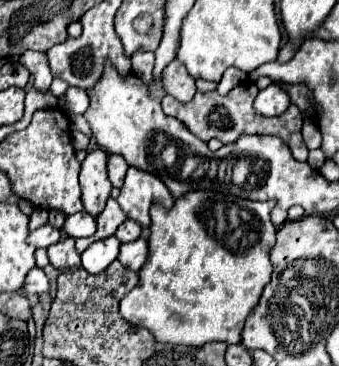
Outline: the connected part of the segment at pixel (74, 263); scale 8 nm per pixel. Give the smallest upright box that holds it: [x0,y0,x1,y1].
[47,238,81,270]

